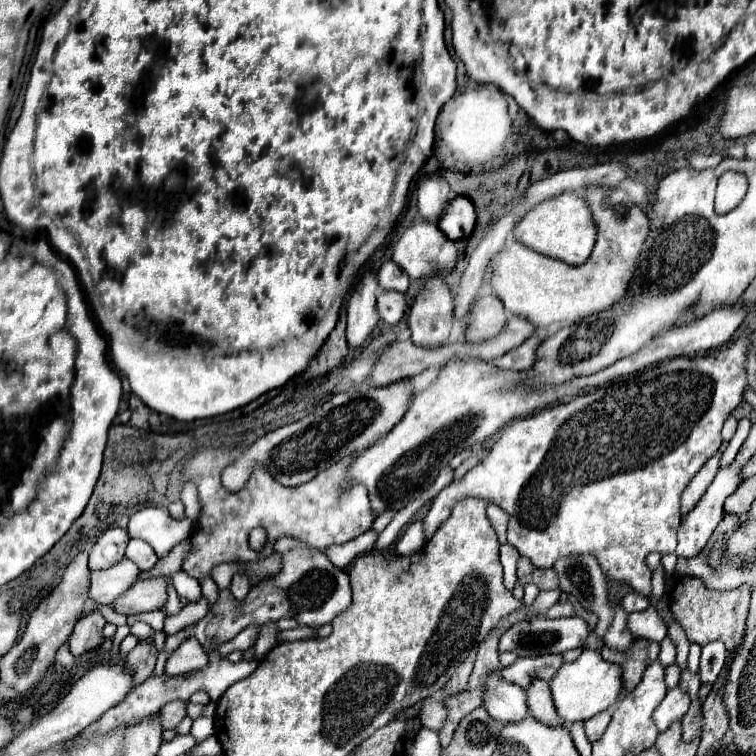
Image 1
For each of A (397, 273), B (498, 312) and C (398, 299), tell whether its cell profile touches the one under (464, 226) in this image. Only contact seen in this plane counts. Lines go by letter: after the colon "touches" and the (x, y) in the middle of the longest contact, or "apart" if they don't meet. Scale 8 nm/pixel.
A: apart
B: apart
C: apart

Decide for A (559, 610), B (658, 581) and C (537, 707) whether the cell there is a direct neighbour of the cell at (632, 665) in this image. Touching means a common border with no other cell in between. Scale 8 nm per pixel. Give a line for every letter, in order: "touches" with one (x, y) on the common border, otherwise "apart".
A: apart
B: apart
C: apart

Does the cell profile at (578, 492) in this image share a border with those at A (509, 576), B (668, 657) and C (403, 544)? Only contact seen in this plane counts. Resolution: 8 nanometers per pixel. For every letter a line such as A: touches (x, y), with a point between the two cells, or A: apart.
A: touches (514, 547)
B: touches (675, 647)
C: touches (424, 529)

